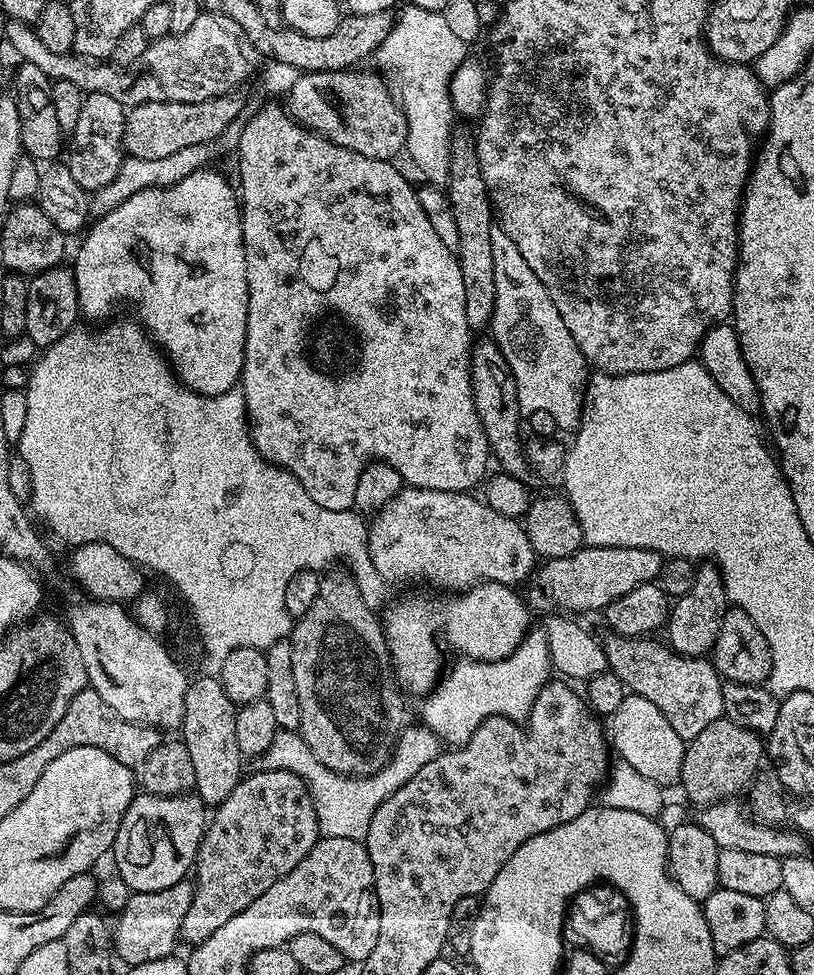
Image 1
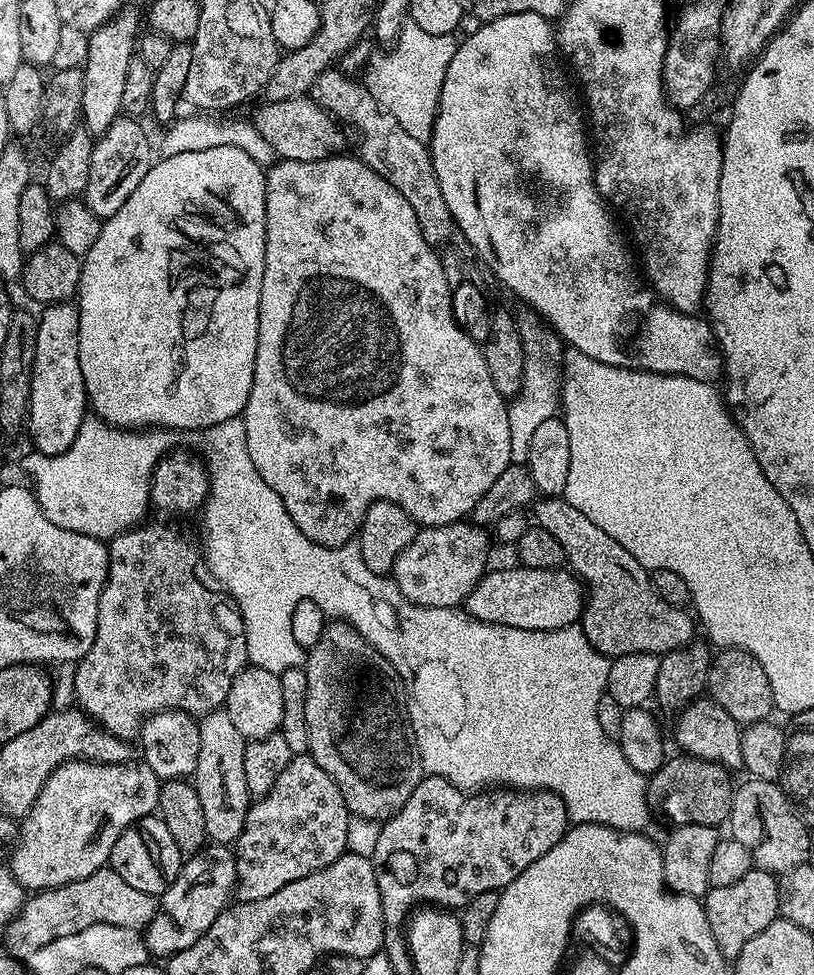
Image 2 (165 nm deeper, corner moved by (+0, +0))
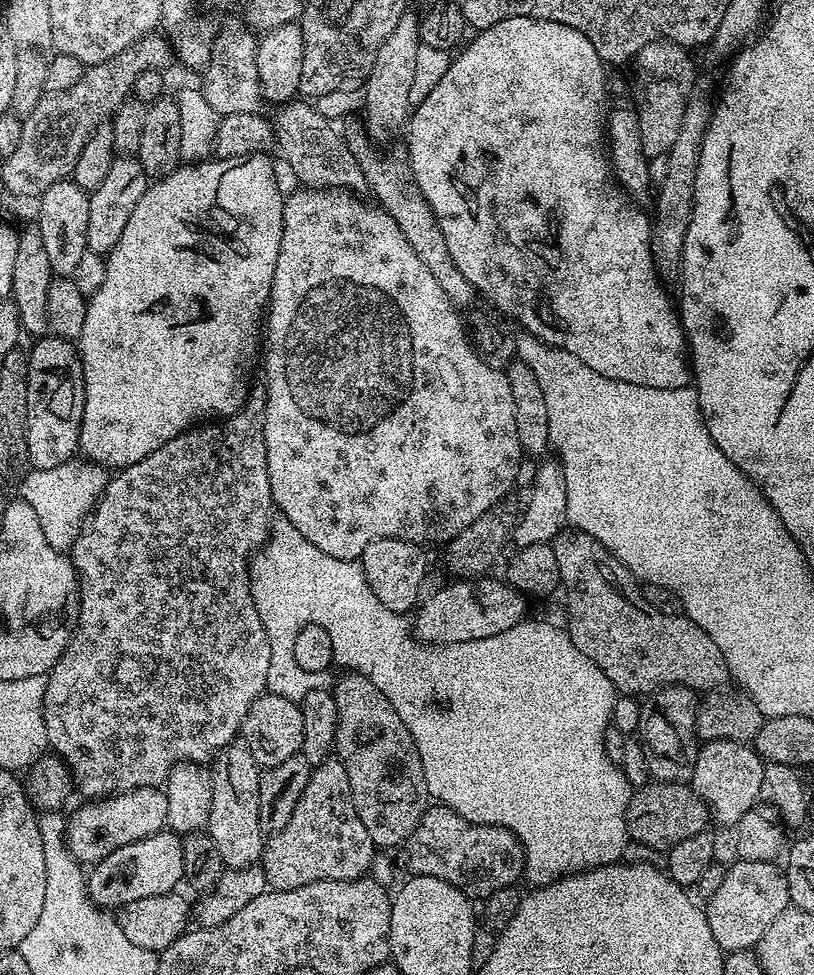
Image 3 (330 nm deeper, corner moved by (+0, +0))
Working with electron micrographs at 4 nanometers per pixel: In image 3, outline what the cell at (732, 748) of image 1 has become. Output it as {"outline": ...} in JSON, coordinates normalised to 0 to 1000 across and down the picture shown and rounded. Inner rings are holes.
{"outline":[[[797,802],[778,811],[769,831],[771,856],[778,863],[802,872],[819,875],[833,864],[853,859],[872,845],[872,834],[865,819],[845,802]]]}

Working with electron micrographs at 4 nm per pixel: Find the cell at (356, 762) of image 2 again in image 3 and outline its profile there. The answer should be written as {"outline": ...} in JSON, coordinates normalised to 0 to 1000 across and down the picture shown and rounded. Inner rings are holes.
{"outline":[[[443,689],[421,690],[408,715],[415,728],[412,774],[425,786],[430,814],[450,852],[467,872],[495,867],[528,825],[518,777],[504,749],[484,724]]]}

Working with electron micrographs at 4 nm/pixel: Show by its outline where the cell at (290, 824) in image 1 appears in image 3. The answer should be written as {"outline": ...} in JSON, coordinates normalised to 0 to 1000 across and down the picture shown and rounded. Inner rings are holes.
{"outline":[[[404,777],[387,785],[376,810],[366,818],[366,827],[361,827],[361,835],[354,840],[351,847],[346,847],[344,853],[330,856],[324,863],[324,875],[317,885],[324,891],[329,911],[345,915],[376,909],[381,905],[439,903],[437,853],[442,853],[442,845],[437,845],[440,837],[432,837],[436,830],[423,783],[416,777]]]}

